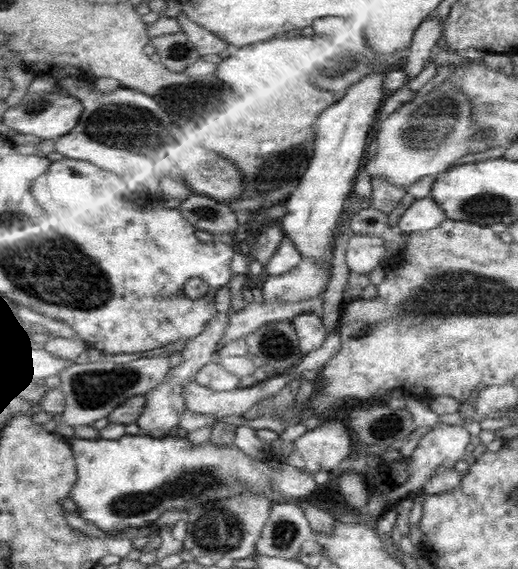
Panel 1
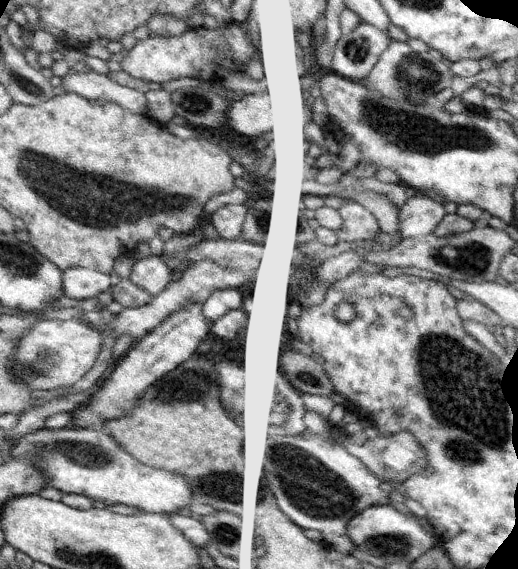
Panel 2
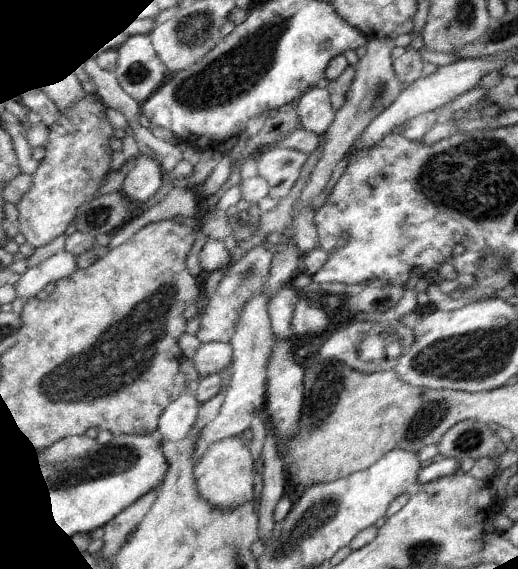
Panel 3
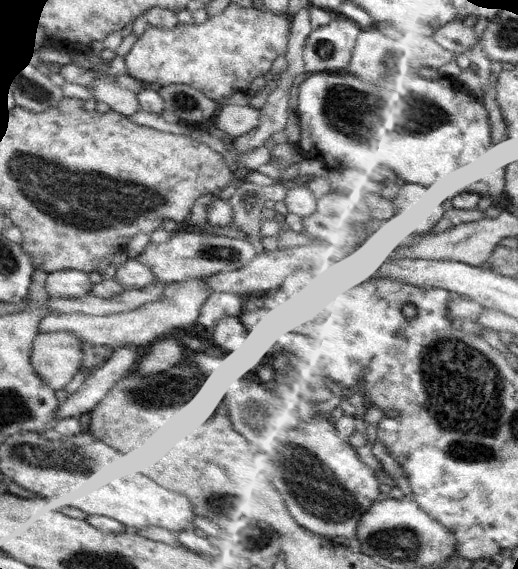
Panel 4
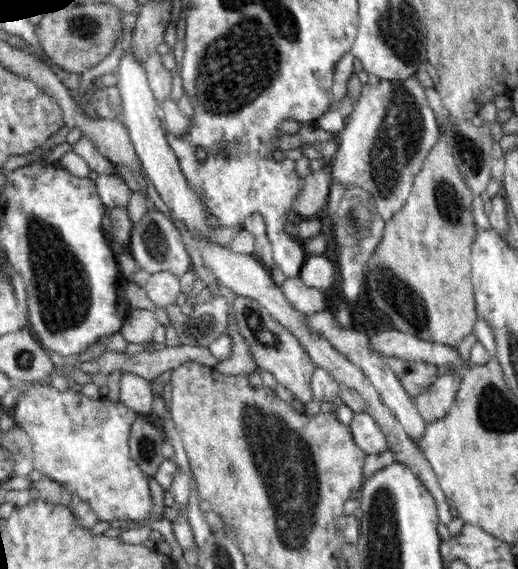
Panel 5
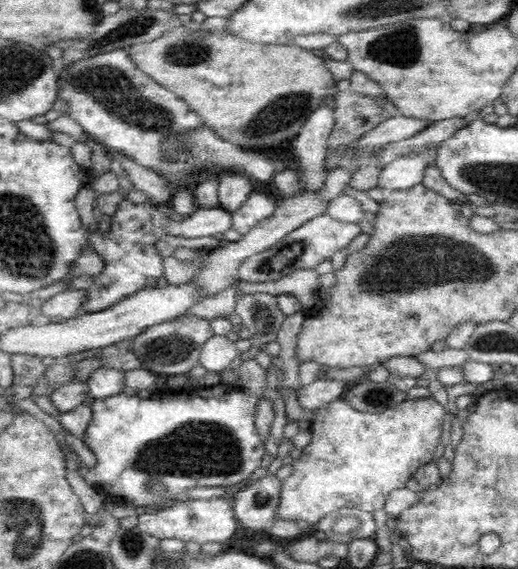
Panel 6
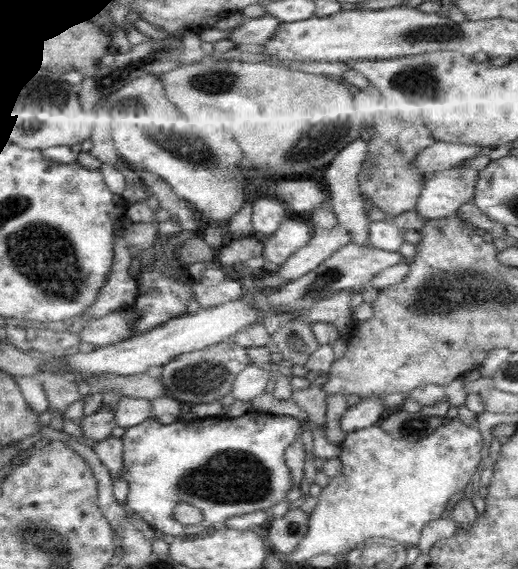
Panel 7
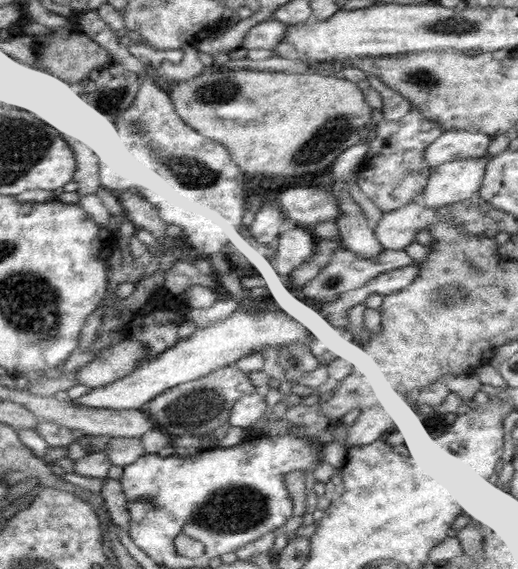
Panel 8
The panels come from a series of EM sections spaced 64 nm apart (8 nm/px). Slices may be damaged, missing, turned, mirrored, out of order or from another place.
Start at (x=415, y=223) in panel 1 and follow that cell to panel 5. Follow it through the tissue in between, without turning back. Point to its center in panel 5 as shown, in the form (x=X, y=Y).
(x=366, y=433)

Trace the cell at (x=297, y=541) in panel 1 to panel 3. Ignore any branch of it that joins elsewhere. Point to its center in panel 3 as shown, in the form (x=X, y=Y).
(x=139, y=71)

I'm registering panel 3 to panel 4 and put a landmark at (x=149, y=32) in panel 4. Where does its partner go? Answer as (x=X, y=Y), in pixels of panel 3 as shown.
(x=16, y=204)

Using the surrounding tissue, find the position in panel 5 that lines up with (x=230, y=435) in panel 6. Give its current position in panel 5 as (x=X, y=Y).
(x=82, y=316)

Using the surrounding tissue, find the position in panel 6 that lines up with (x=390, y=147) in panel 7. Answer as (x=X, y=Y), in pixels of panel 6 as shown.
(x=356, y=117)

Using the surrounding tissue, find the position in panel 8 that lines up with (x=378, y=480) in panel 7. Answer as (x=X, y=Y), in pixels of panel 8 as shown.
(x=380, y=499)

